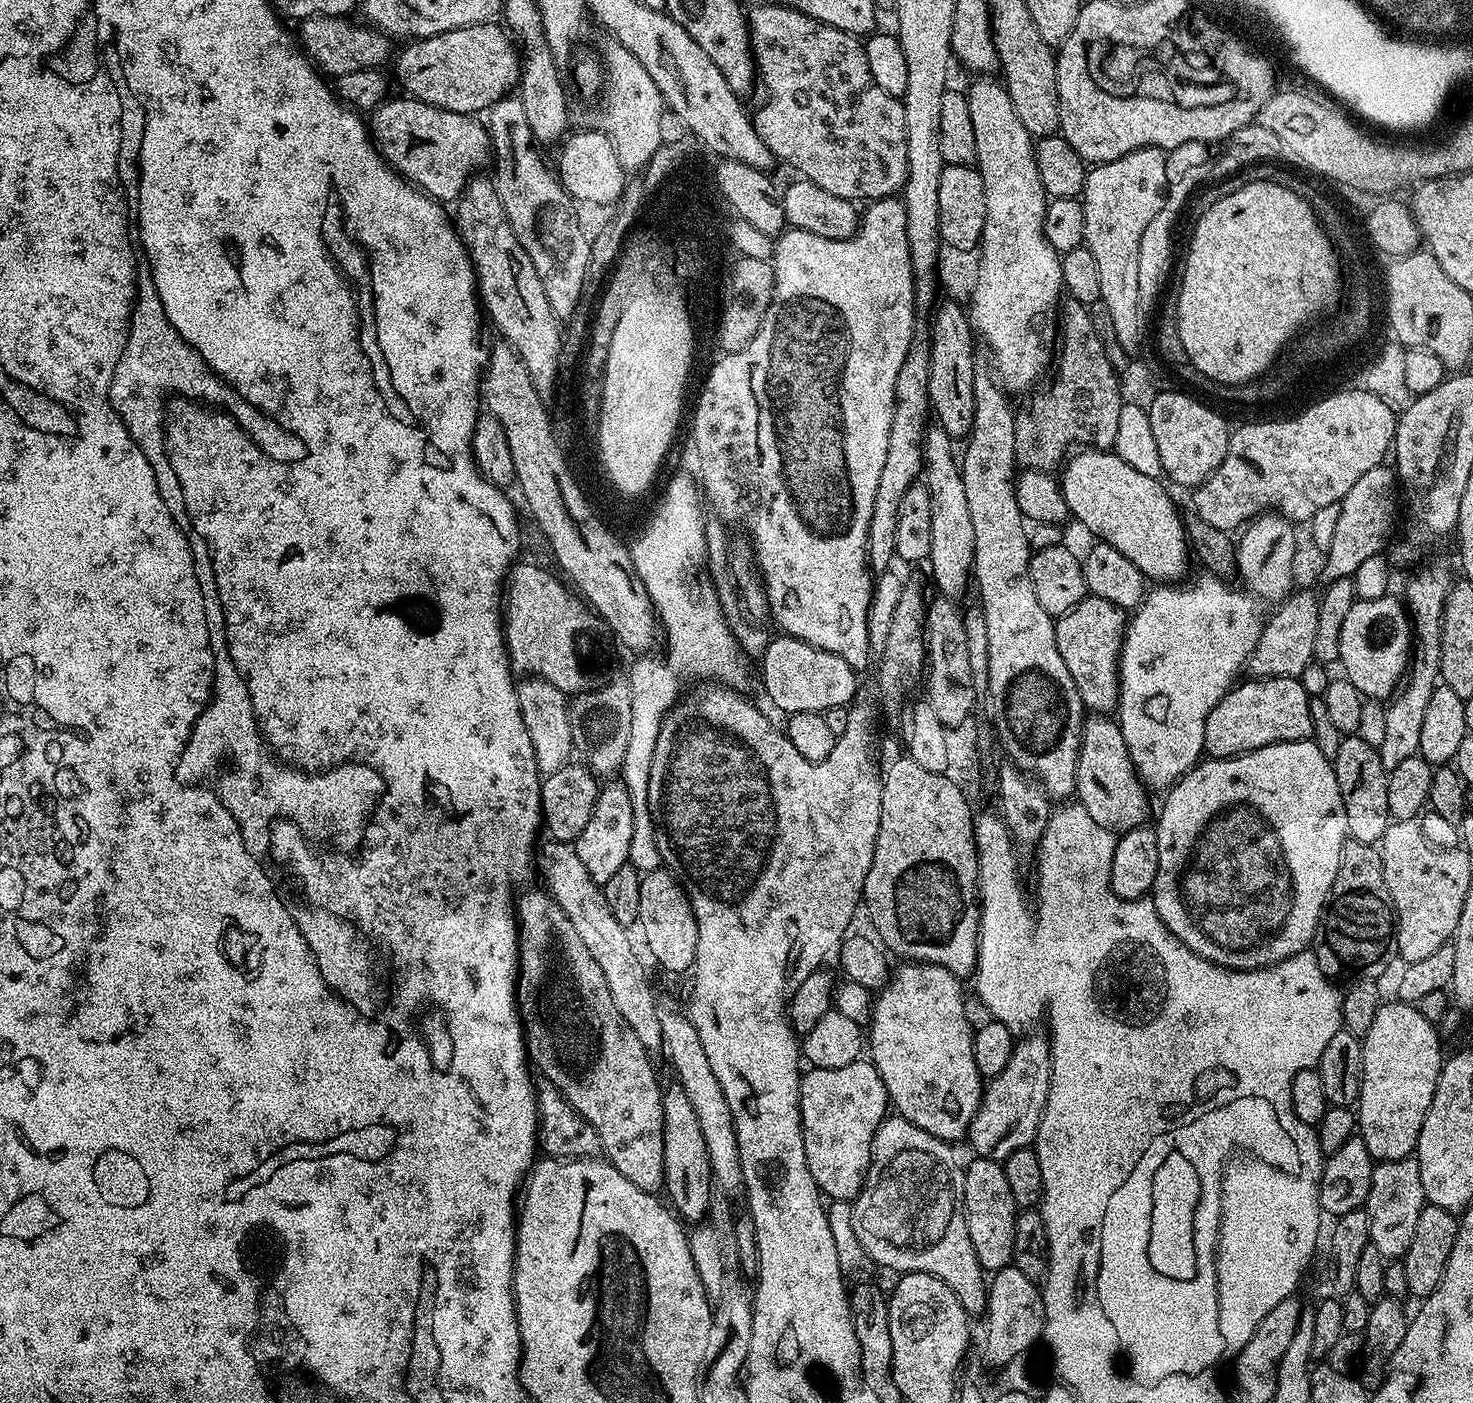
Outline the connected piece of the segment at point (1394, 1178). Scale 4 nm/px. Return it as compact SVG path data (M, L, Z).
M1414 1158L1407 1160L1381 1160L1372 1169L1368 1217L1370 1218L1370 1242L1382 1254L1385 1261L1399 1261L1410 1250L1410 1241L1418 1226L1418 1214L1422 1214L1426 1201L1422 1190L1422 1170Z

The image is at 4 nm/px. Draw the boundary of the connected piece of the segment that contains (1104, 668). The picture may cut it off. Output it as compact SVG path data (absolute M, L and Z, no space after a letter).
M1088 594L1065 616L1059 617L1055 625L1058 654L1062 654L1062 662L1066 662L1066 670L1070 670L1070 678L1074 678L1074 686L1078 686L1078 694L1085 709L1092 714L1111 713L1120 703L1120 647L1124 645L1126 631L1125 609L1106 602L1106 598Z

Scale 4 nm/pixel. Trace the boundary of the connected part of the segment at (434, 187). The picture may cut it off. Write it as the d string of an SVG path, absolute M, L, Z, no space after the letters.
M389 98L371 113L370 131L380 155L408 181L433 200L455 202L473 179L475 168L489 163L488 129L475 115L463 116L420 100Z

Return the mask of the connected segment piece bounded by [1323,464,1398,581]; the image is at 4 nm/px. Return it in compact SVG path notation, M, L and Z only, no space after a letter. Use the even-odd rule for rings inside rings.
M1386 464L1374 467L1368 470L1354 482L1350 490L1340 501L1339 516L1337 521L1337 530L1333 533L1333 541L1330 544L1330 550L1325 553L1326 560L1323 570L1330 574L1332 581L1337 581L1340 577L1350 578L1354 570L1363 563L1364 559L1372 558L1383 551L1383 544L1392 528L1394 514L1396 512L1396 500L1398 504L1398 480L1395 471Z

